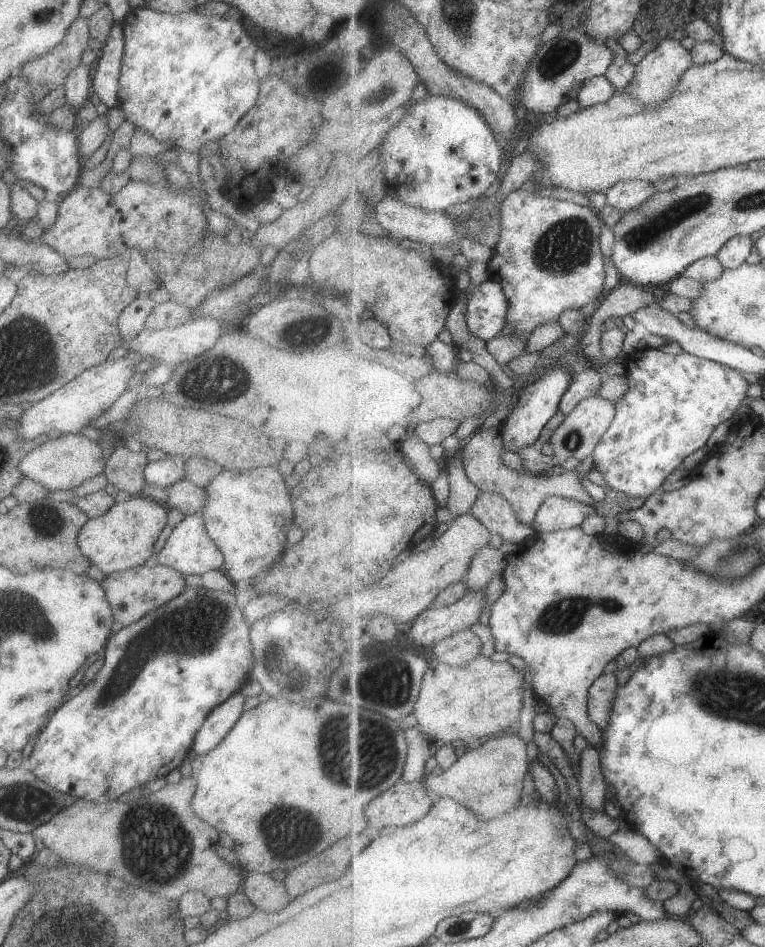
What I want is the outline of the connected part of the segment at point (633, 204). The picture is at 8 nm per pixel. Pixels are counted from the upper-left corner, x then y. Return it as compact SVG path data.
M631 180L615 184L608 192L608 204L622 214L642 208L655 194L657 188L646 181Z

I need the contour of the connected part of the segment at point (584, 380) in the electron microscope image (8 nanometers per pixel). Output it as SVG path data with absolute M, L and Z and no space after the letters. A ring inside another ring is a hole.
M595 367L575 374L572 386L567 390L567 393L562 399L560 411L565 415L569 415L577 408L579 402L598 395L604 382L603 378L605 377L605 375L599 374L599 372L595 370Z

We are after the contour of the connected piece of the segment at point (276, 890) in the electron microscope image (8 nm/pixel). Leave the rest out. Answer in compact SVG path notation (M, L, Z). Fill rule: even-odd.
M243 872L239 890L259 911L264 912L278 912L292 900L283 882L277 882L264 873Z

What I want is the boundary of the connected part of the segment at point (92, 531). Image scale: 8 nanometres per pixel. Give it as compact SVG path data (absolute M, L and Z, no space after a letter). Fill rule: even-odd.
M140 495L131 496L124 502L115 502L104 514L88 519L84 526L81 526L76 537L77 547L91 565L95 565L105 576L110 573L122 572L142 566L152 562L153 544L157 540L161 530L166 524L166 507L152 499L141 497Z

